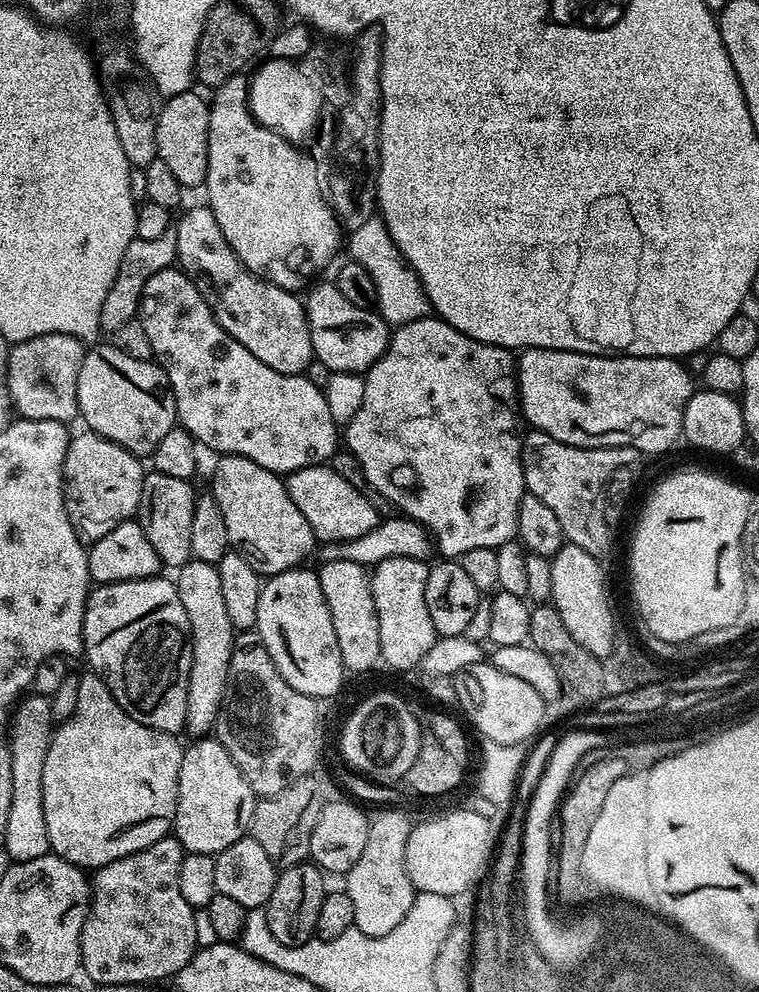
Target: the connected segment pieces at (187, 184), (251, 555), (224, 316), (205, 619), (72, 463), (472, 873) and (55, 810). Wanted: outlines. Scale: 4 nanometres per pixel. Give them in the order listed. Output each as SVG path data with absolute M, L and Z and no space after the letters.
M189 90L169 96L159 105L156 113L156 155L170 166L181 188L191 190L205 183L208 178L208 135L210 134L210 107L207 99Z
M224 454L217 460L220 461L212 472L210 494L218 502L218 510L222 510L229 545L242 553L264 578L301 567L307 561L304 559L317 551L318 541L302 510L294 506L287 483L245 456Z
M186 208L174 224L178 234L176 258L179 267L196 281L200 292L210 301L214 318L222 330L242 342L242 346L246 346L258 362L270 366L270 370L291 376L304 374L314 357L308 316L301 297L255 276L236 257L230 242L226 242L222 226L218 226L218 218L214 218L211 208Z
M193 558L178 569L174 576L174 583L178 590L178 598L182 598L182 610L186 610L192 631L192 661L190 662L190 682L186 702L186 728L189 733L193 732L193 737L204 738L216 727L216 715L228 681L234 629L230 622L230 614L226 614L226 605L222 599L222 578L218 578L216 565Z
M83 430L71 437L68 441L66 458L64 459L64 505L68 511L68 517L77 533L85 541L91 542L110 534L114 526L133 519L139 513L140 499L142 498L142 482L146 475L141 457L127 452L122 446L102 438L91 430Z
M477 810L470 812L448 812L445 816L436 816L433 820L424 820L413 827L406 842L406 874L417 892L454 896L467 888L475 889L484 878L494 855L494 833L490 822Z
M91 670L85 671L85 673L80 676L78 682L78 706L74 706L74 714L69 720L63 721L52 734L52 741L46 754L46 766L42 766L42 810L46 814L49 849L66 862L73 864L75 868L95 870L110 862L118 862L118 858L126 858L130 854L146 850L150 846L154 846L154 842L158 842L163 836L169 835L173 831L176 823L176 803L178 802L178 774L182 766L184 748L176 741L179 739L173 733L159 732L150 726L142 726L142 722L130 718L130 714L126 714L126 710L122 710L122 706L118 706L114 694L110 694L104 677Z

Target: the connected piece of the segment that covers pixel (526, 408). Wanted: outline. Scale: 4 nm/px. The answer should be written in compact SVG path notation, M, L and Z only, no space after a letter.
M525 348L518 356L518 408L538 432L583 448L637 448L642 454L668 452L681 439L684 411L694 391L693 373L671 356L625 356Z

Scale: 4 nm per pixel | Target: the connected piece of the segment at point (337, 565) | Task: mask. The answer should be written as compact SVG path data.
M326 560L319 565L318 575L326 606L330 606L330 618L334 622L334 634L338 634L338 650L342 650L342 662L349 673L368 672L381 663L378 638L378 614L374 610L372 581L367 567L358 562Z

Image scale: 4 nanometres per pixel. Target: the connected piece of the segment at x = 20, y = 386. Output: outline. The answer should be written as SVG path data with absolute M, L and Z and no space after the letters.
M42 334L38 338L13 343L8 349L8 389L10 390L13 409L25 420L63 420L72 422L73 419L75 421L78 416L78 370L82 370L85 351L85 341L79 340L77 336L71 336L70 334Z

